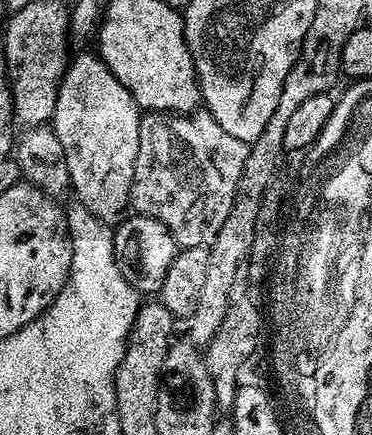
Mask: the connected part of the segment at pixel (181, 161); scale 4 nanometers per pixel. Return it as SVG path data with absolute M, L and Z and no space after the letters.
M147 112L139 119L139 147L137 148L137 164L133 172L133 184L131 185L130 205L135 214L144 214L147 218L157 220L171 229L171 234L180 247L210 246L217 236L221 224L225 224L225 216L229 216L229 208L233 208L233 196L237 192L237 182L241 180L241 168L245 168L245 156L248 143L237 140L237 136L229 136L221 124L212 114L206 112L192 112L189 114L172 114L170 112Z

